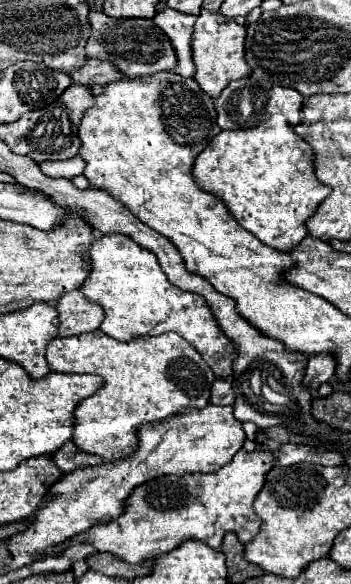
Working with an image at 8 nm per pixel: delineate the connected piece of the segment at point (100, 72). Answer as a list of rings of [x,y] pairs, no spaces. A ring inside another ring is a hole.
[[[88,59],[84,67],[72,71],[70,75],[72,75],[74,83],[90,85],[94,95],[100,95],[104,91],[104,87],[112,81],[128,79],[120,71],[116,71],[116,67],[112,67],[108,61],[100,61],[100,59]]]

